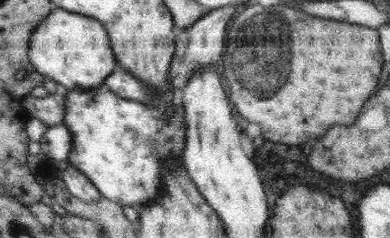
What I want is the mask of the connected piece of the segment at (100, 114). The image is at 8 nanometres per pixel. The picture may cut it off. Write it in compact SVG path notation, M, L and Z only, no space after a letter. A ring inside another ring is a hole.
M102 85L85 91L81 89L69 91L65 95L65 108L63 125L69 130L72 141L72 149L69 151L67 161L85 174L107 200L123 207L151 205L159 197L159 190L162 188L162 170L168 156L178 166L183 165L184 108L181 106L165 107L159 104L157 107L150 107L144 103L119 97Z

